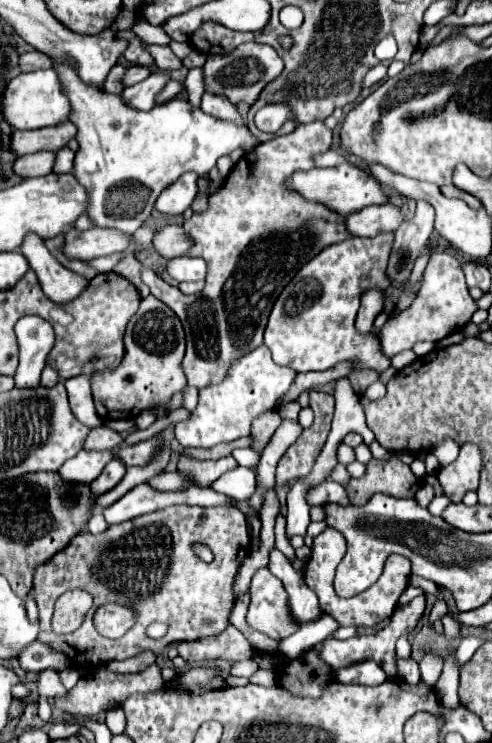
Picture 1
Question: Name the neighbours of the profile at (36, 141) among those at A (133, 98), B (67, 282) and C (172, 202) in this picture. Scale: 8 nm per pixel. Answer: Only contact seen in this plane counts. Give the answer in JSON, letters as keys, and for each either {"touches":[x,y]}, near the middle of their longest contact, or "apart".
{"A":"apart","B":"apart","C":"apart"}

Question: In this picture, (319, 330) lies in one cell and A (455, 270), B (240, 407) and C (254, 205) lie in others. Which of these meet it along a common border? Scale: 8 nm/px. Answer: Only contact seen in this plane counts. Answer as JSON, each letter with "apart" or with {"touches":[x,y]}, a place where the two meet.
{"A":{"touches":[382,347]},"B":{"touches":[276,362]},"C":{"touches":[291,279]}}

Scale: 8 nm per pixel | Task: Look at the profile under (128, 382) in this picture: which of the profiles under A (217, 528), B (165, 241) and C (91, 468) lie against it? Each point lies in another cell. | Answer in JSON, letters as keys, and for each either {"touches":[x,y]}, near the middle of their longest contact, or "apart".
{"A":"apart","B":"apart","C":"apart"}

